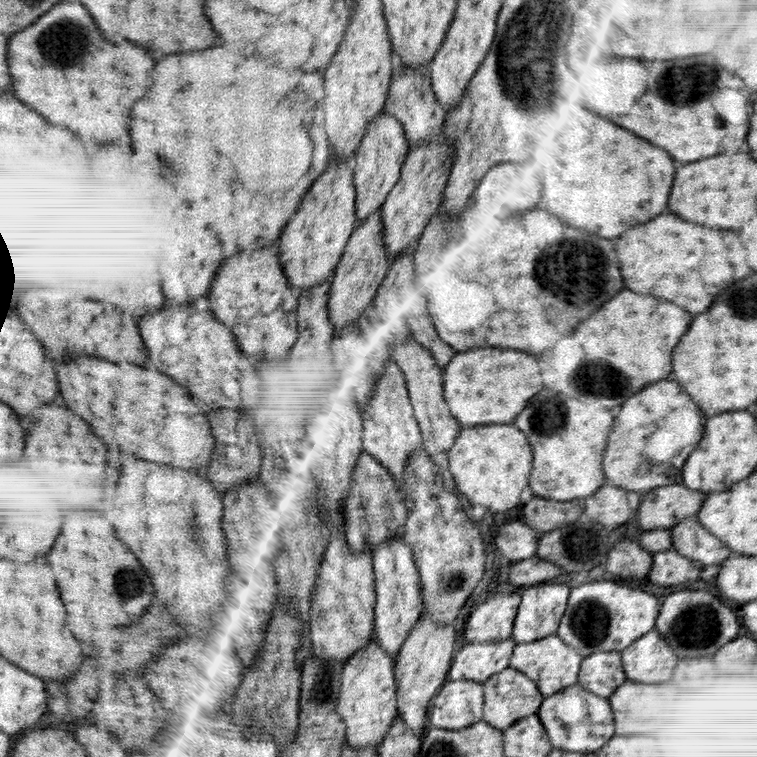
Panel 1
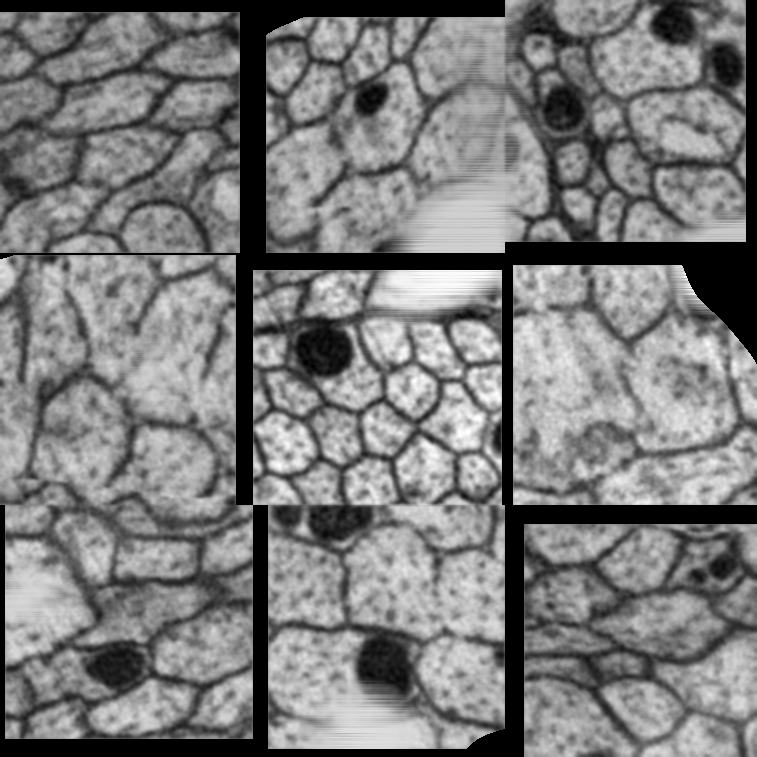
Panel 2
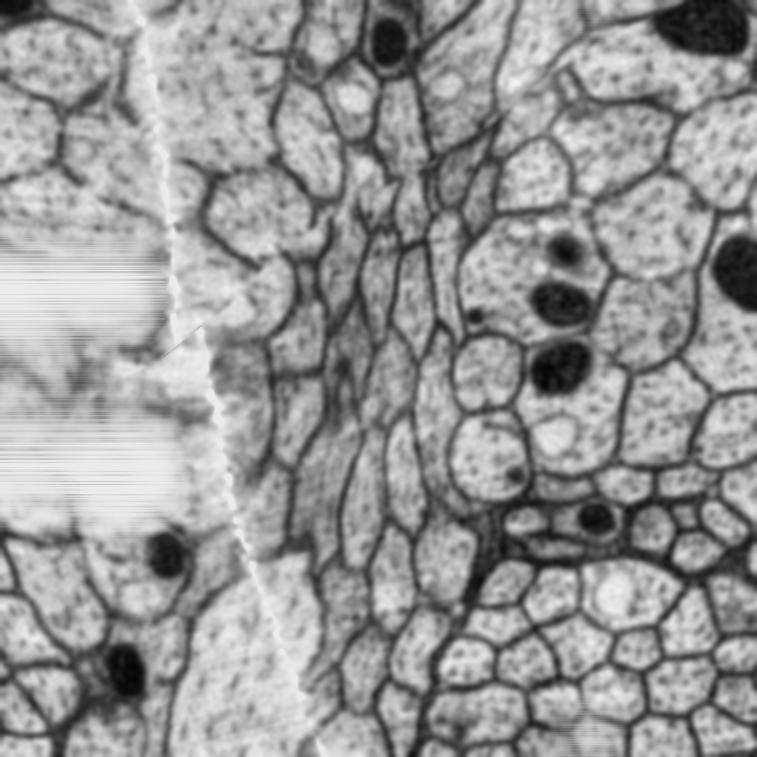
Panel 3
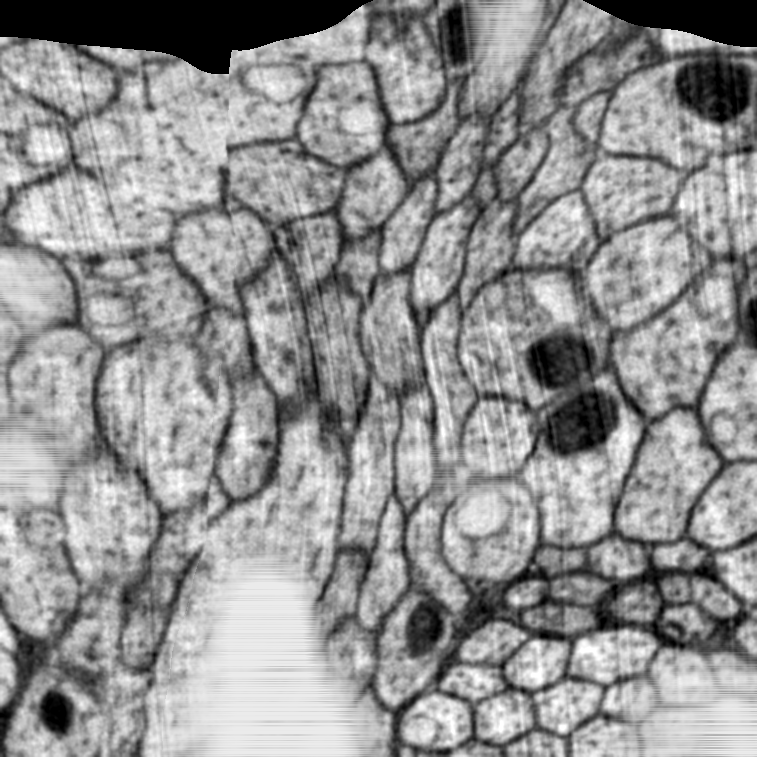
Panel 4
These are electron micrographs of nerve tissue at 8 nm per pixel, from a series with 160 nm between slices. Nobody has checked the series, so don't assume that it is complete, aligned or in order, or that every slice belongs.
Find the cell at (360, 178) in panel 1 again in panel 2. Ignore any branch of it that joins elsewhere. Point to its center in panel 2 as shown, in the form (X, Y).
(641, 565)

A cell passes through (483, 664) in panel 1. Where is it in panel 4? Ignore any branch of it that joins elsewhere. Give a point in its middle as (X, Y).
(474, 682)

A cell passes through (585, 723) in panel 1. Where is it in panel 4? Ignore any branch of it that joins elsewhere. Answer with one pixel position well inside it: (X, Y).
(608, 744)

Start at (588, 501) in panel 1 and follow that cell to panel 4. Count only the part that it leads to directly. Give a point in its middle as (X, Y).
(613, 558)

